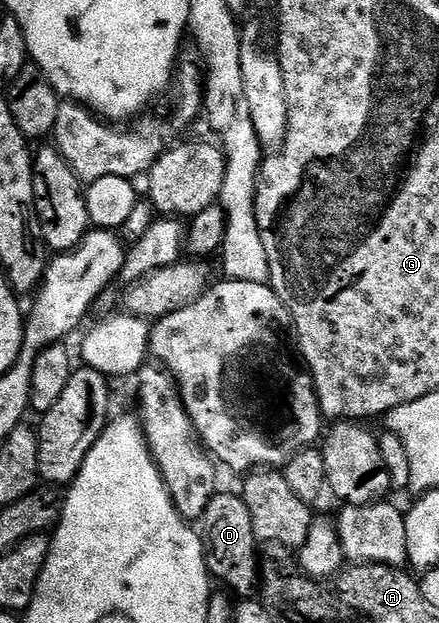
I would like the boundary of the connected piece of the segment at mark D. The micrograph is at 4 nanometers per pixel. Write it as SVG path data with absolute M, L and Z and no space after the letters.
M216 493L202 514L200 534L202 551L206 555L206 568L210 570L211 576L217 582L219 579L223 583L219 584L235 596L253 596L260 587L260 558L254 548L256 540L252 529L252 513L248 513L248 505L242 500L241 494Z

